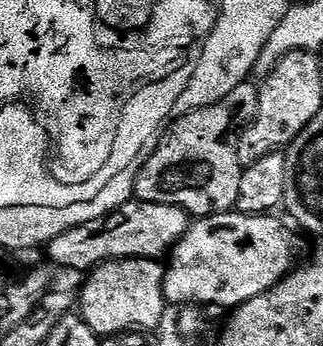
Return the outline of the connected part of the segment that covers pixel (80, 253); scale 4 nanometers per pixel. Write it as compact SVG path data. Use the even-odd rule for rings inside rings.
M129 200L104 218L96 218L81 226L62 232L46 247L51 265L64 270L91 272L104 262L117 262L127 258L163 259L171 255L190 227L190 215L182 208L170 204L154 204Z

